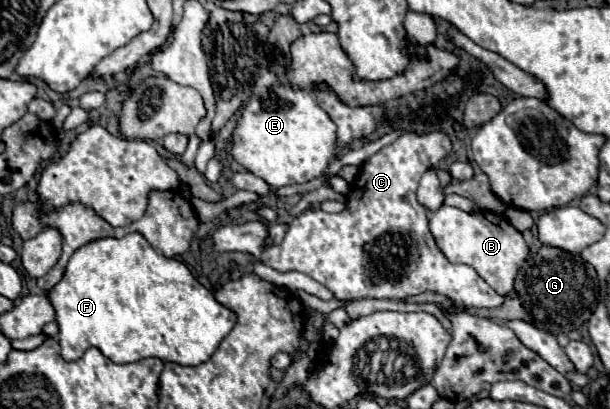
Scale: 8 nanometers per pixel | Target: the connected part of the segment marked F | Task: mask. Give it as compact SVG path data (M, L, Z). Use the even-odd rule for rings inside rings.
M129 233L121 239L97 239L77 249L61 283L49 291L49 299L57 313L59 345L65 361L77 361L89 347L97 347L113 363L159 357L179 365L199 365L215 353L221 339L237 323L237 315L217 303L213 293L191 275L185 263L157 253L139 233Z

